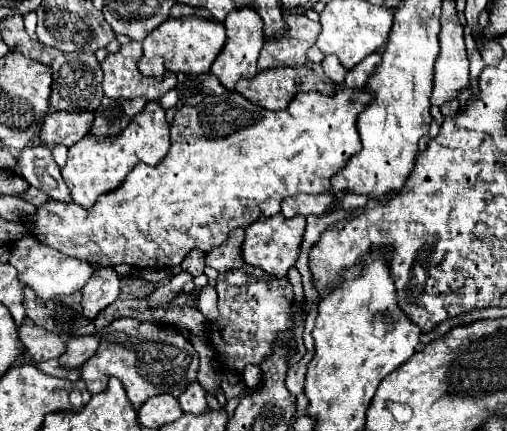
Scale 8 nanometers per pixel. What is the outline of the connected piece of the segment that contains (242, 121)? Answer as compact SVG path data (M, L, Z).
M340 83L334 95L322 95L318 91L296 93L290 105L280 111L258 107L236 91L212 95L202 99L196 107L184 105L176 111L174 123L170 125L170 151L158 165L138 163L124 181L124 187L100 195L96 205L88 211L76 203L50 199L46 205L38 207L36 215L28 217L30 229L42 243L88 263L100 261L106 267L126 263L134 269L176 267L192 249L204 253L212 251L228 239L232 229L246 229L260 213L266 217L280 213L280 203L286 197L298 193L324 193L328 189L328 179L362 147L356 117L372 101L372 95L364 89L366 87L352 89Z

